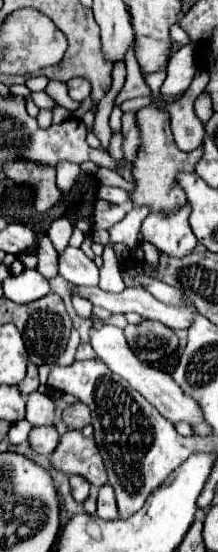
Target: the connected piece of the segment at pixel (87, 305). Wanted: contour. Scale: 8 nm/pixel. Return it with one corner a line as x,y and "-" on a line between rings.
80,296
72,297
72,304
77,314
82,318
88,318
92,315
93,305
90,301
80,298

